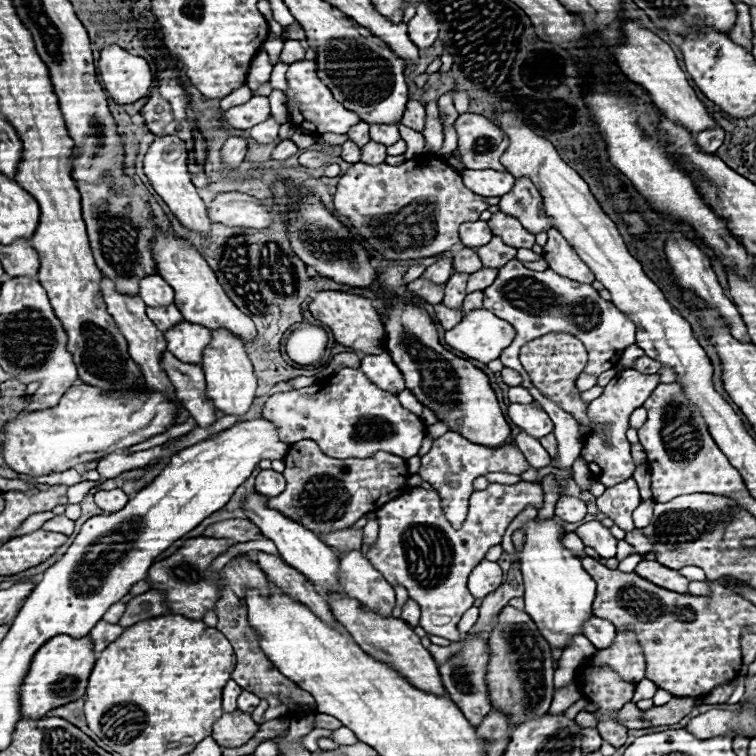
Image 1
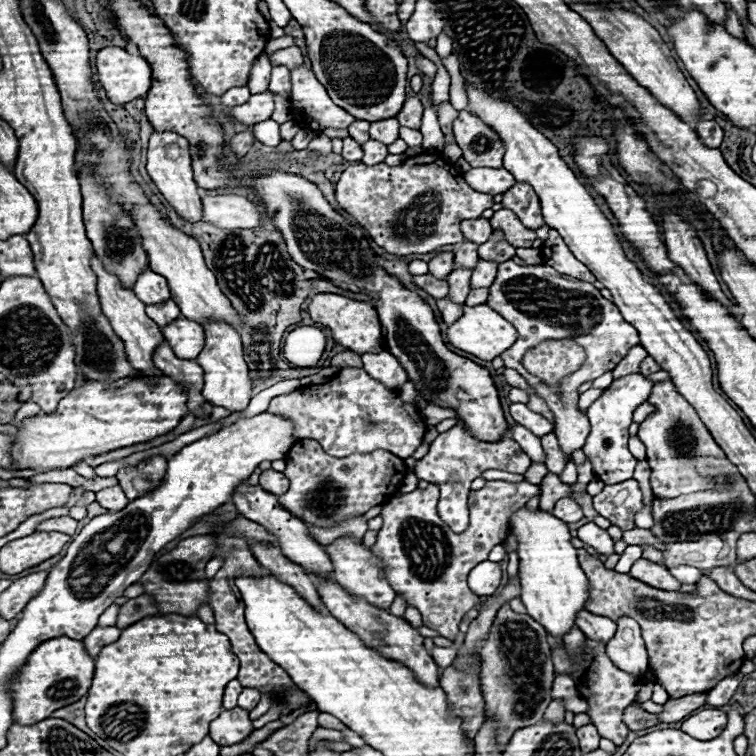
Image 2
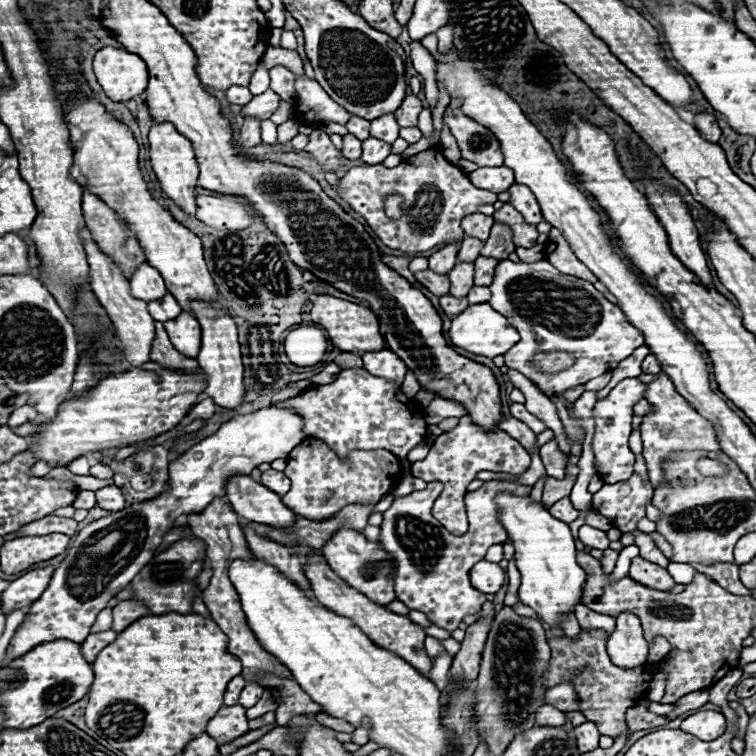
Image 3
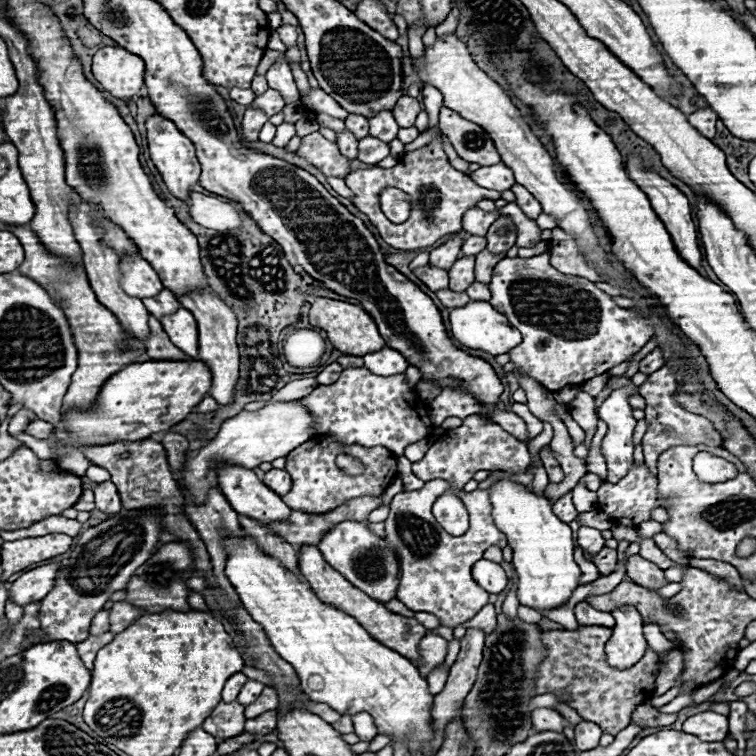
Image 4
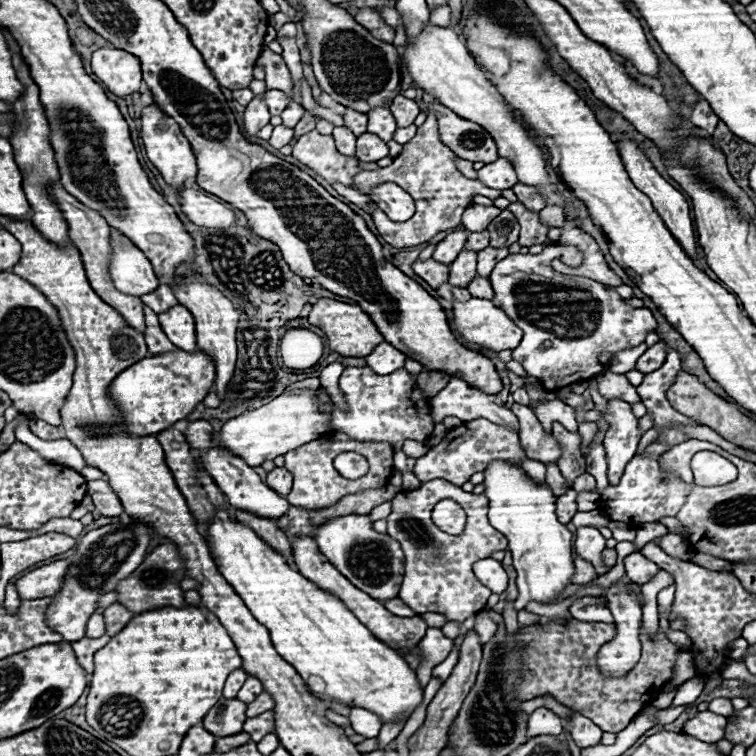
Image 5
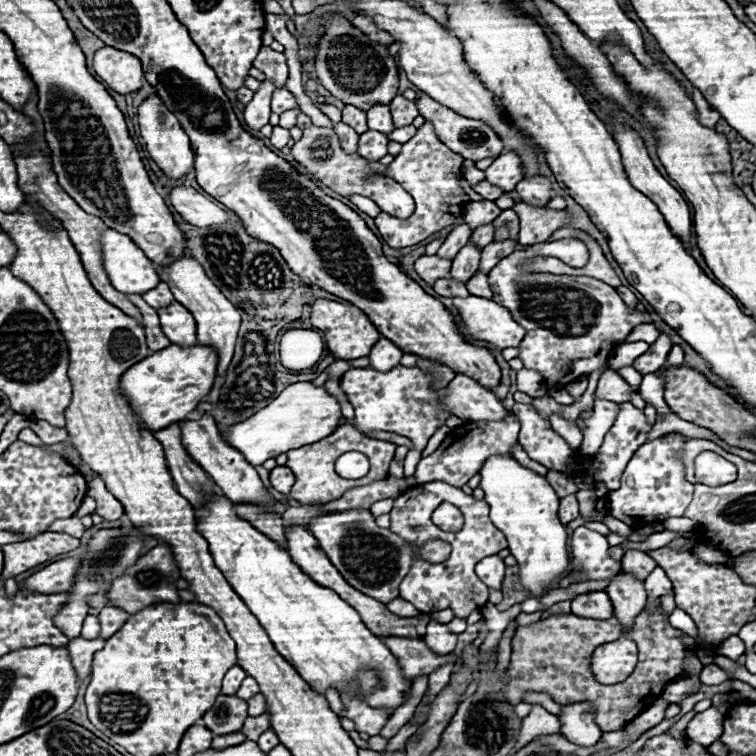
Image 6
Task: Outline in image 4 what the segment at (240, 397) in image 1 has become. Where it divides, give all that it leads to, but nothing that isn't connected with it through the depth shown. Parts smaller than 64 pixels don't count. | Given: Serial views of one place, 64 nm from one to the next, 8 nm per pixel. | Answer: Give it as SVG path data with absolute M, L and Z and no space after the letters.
M188 294L188 298L180 298L182 306L190 310L198 322L198 344L200 344L200 360L212 372L212 386L208 396L212 396L220 406L228 406L236 394L236 382L240 376L240 354L236 344L236 316L232 308L218 294Z

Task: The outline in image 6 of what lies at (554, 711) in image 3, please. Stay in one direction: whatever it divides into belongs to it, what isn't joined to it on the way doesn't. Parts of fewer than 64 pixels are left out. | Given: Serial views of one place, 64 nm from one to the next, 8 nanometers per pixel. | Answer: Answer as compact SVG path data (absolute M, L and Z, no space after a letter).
M532 706L532 712L522 720L522 732L520 732L520 742L516 742L516 750L520 746L526 746L540 734L558 734L560 732L560 720L558 716L550 714L542 706Z

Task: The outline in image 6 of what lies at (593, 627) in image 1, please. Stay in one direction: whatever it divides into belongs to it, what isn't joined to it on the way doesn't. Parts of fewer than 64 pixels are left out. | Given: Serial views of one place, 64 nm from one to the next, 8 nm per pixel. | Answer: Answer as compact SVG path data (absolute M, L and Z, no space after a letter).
M604 592L580 594L572 600L572 614L580 618L608 620L612 618L612 602L608 602L608 594Z

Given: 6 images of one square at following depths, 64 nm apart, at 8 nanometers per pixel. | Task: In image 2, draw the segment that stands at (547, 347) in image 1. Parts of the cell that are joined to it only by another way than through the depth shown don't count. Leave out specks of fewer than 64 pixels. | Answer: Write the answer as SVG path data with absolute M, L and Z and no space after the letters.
M562 338L562 340L546 340L530 348L524 354L522 364L546 386L558 390L562 380L584 364L584 358L586 354L582 346L578 346L572 338Z

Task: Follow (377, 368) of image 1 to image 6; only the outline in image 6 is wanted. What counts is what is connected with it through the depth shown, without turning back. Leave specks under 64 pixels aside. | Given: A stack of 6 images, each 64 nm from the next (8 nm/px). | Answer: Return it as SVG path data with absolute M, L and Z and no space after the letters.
M380 338L372 352L368 354L368 360L370 360L370 366L378 372L388 372L392 370L394 366L400 364L400 358L402 358L402 350L396 348L392 342L388 342L386 338Z

